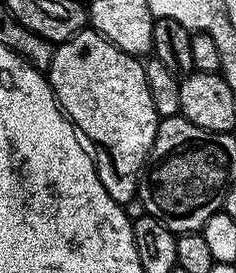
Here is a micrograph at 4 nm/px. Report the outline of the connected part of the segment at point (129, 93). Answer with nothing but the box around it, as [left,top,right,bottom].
[49,30,161,205]

